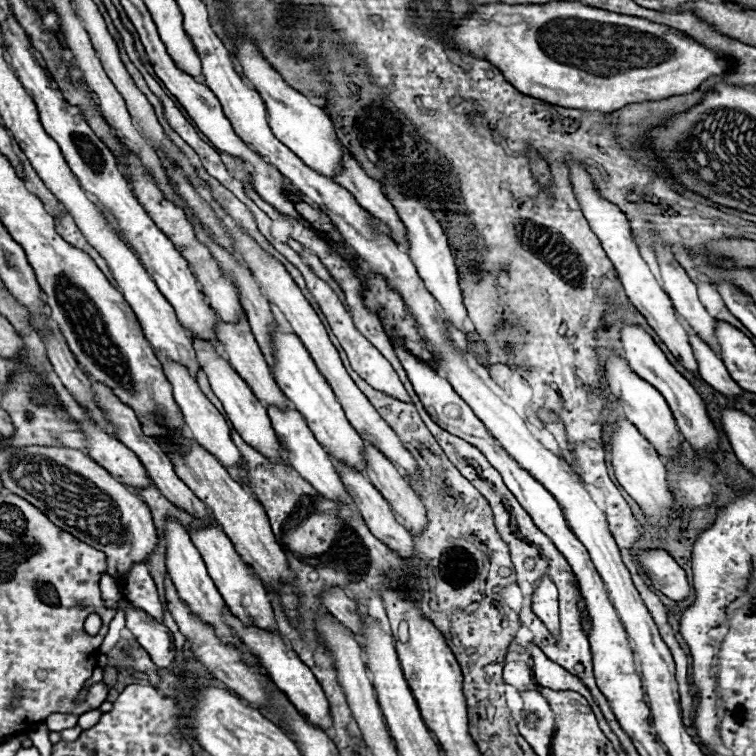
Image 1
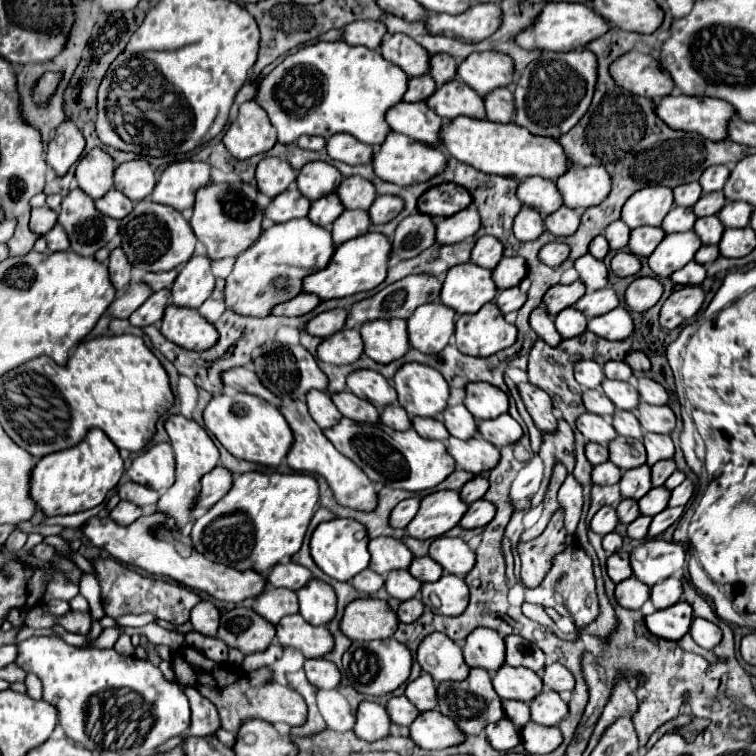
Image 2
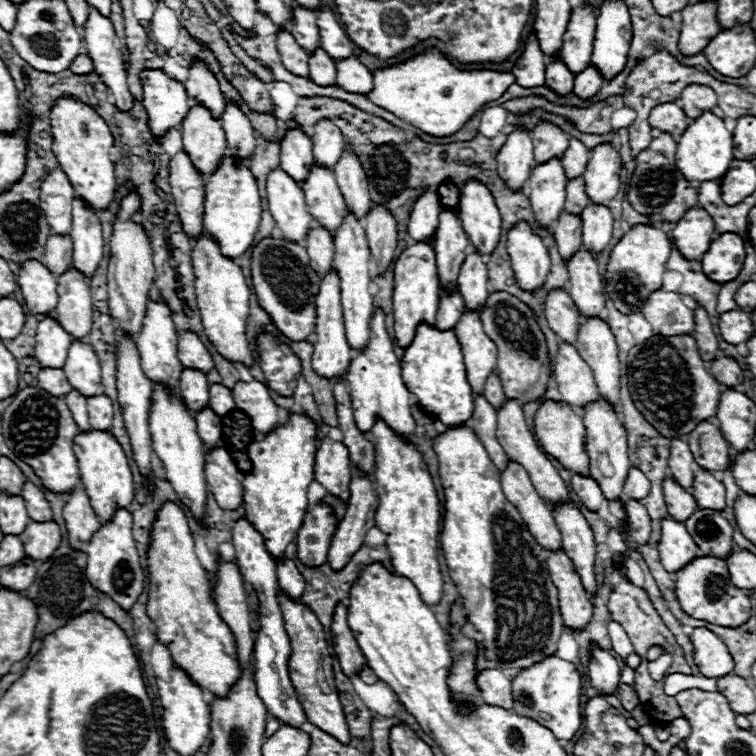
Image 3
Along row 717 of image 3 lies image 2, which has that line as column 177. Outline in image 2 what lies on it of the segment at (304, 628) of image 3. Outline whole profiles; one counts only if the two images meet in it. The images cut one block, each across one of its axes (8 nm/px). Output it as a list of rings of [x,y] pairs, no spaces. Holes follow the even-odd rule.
[[[172,304],[166,306],[160,332],[170,342],[188,350],[208,350],[218,340],[216,328],[198,310]]]

